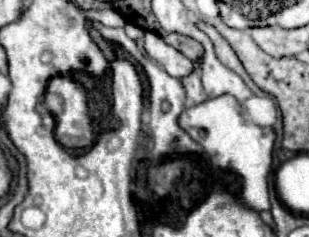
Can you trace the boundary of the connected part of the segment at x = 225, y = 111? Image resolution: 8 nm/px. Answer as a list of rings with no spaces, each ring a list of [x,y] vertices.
[[[230,94],[208,98],[206,102],[186,108],[180,114],[180,126],[206,150],[214,168],[236,172],[242,178],[240,202],[256,212],[270,210],[268,202],[268,172],[272,166],[274,132],[272,128],[260,128],[244,116],[242,106]]]

